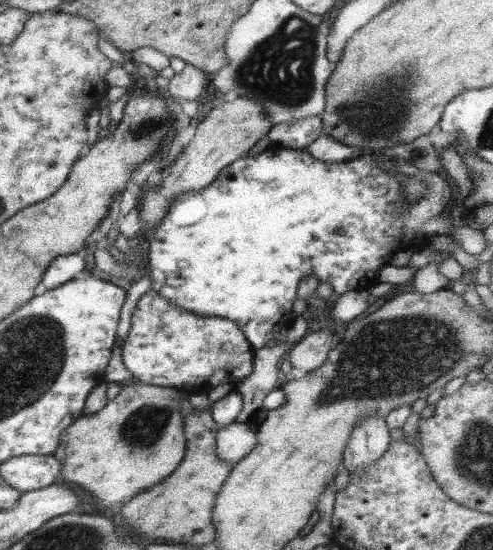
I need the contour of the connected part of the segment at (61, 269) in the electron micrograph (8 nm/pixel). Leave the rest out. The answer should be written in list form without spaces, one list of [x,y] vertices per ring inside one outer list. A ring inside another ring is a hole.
[[[81,252],[56,256],[46,268],[40,281],[47,290],[54,289],[81,275],[84,269],[84,258]]]

